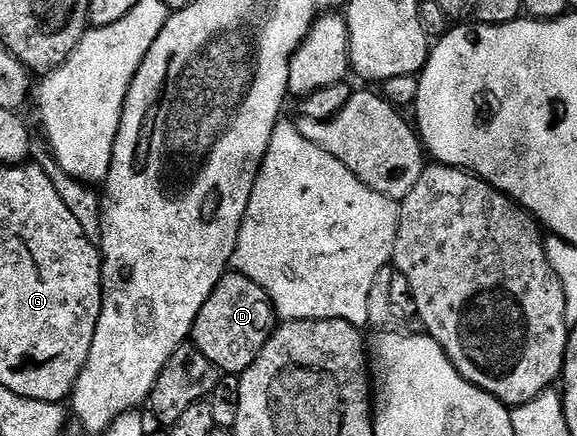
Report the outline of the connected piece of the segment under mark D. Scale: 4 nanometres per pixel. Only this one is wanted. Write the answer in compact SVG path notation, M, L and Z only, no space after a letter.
M229 271L224 278L210 291L210 299L202 303L202 311L198 311L198 319L194 319L191 344L196 346L214 367L224 375L239 375L247 371L250 363L266 347L272 330L277 324L276 311L272 300L250 279L241 273Z

